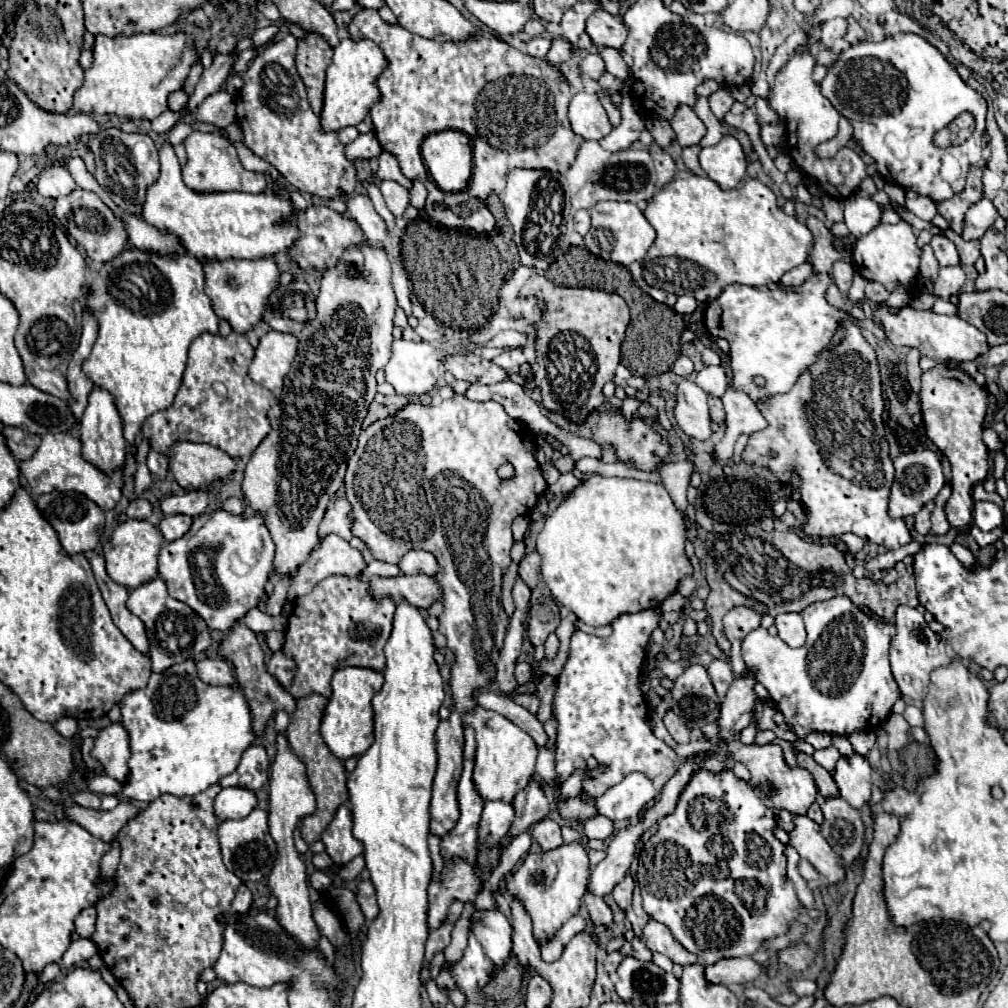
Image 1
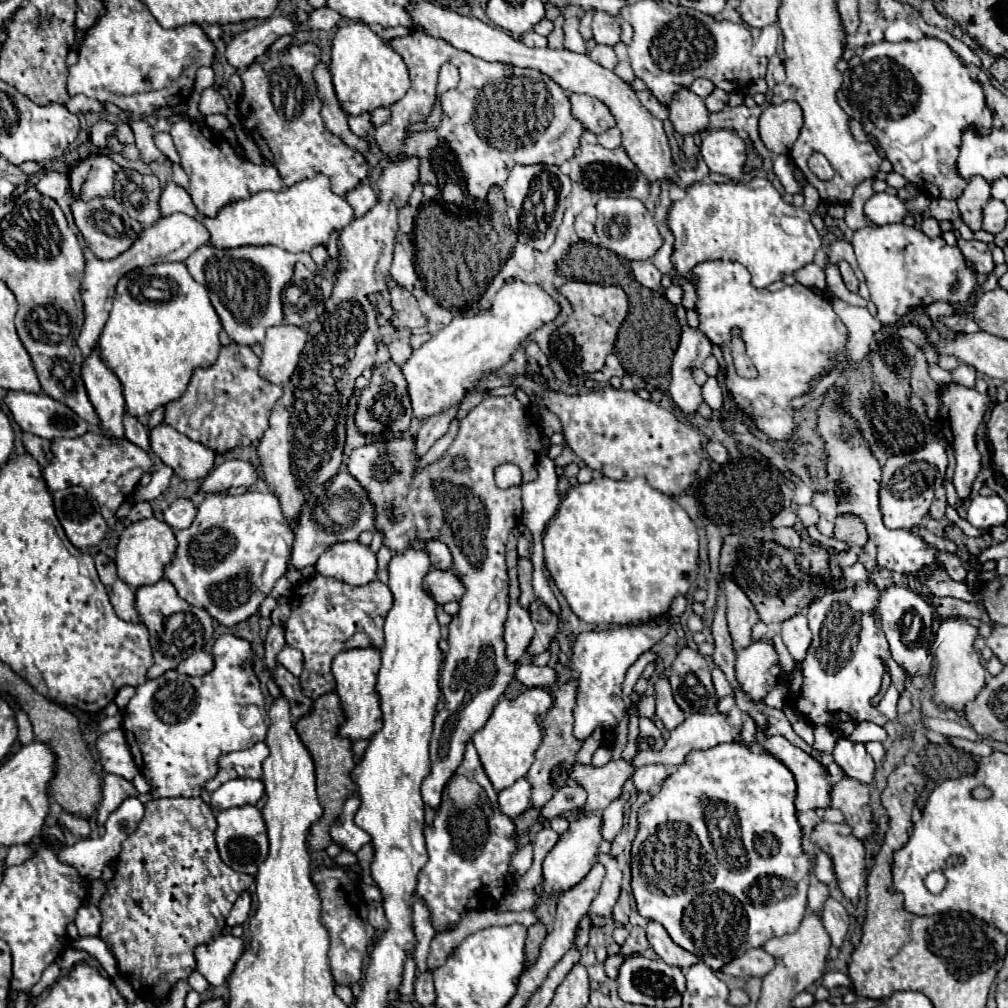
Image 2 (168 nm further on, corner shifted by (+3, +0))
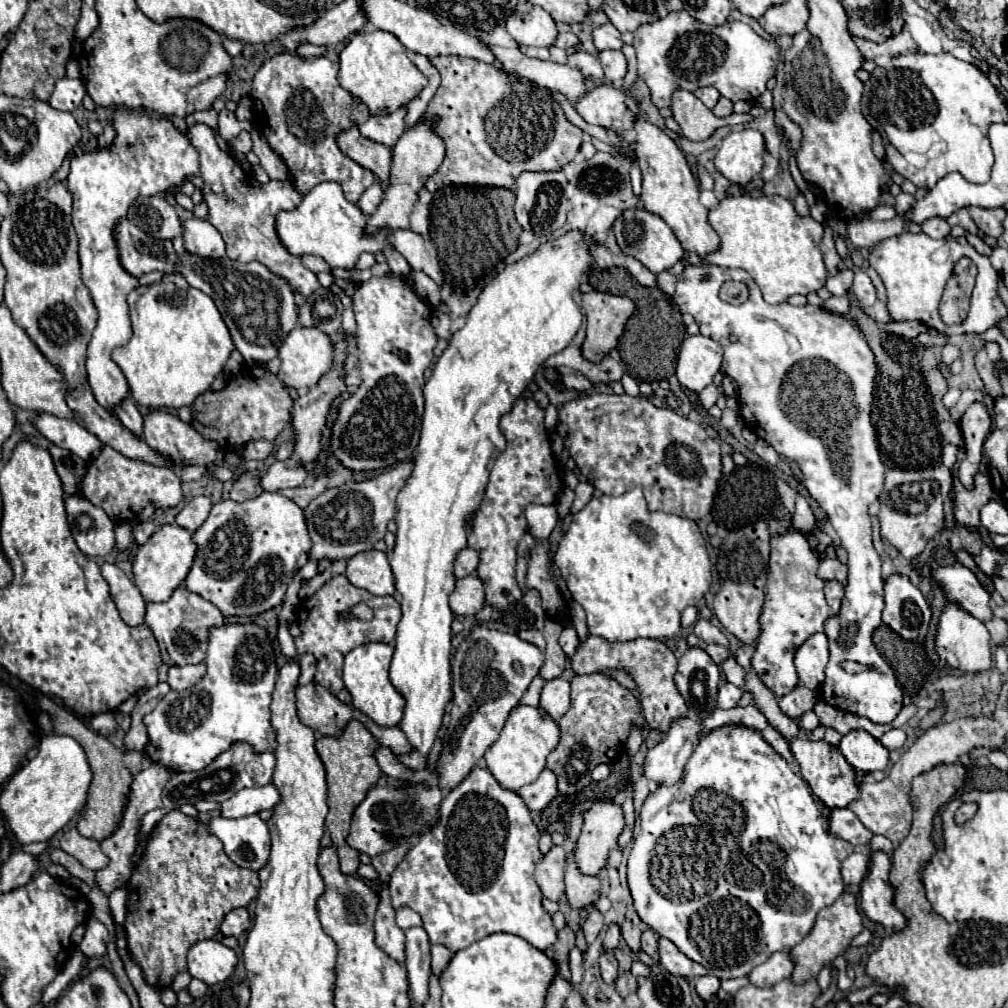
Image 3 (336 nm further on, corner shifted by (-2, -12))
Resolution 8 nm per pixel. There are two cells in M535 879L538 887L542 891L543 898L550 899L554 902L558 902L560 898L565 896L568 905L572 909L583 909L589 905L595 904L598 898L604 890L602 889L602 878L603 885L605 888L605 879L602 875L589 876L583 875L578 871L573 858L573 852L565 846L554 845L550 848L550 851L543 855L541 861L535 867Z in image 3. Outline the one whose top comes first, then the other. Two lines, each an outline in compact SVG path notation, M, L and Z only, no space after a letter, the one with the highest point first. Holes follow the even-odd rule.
M554 845L535 867L535 879L543 898L558 902L565 896L564 870L568 848Z
M569 850L566 858L566 868L564 870L565 898L572 909L583 909L595 904L605 888L605 879L602 875L583 875L578 871L573 858L573 852Z

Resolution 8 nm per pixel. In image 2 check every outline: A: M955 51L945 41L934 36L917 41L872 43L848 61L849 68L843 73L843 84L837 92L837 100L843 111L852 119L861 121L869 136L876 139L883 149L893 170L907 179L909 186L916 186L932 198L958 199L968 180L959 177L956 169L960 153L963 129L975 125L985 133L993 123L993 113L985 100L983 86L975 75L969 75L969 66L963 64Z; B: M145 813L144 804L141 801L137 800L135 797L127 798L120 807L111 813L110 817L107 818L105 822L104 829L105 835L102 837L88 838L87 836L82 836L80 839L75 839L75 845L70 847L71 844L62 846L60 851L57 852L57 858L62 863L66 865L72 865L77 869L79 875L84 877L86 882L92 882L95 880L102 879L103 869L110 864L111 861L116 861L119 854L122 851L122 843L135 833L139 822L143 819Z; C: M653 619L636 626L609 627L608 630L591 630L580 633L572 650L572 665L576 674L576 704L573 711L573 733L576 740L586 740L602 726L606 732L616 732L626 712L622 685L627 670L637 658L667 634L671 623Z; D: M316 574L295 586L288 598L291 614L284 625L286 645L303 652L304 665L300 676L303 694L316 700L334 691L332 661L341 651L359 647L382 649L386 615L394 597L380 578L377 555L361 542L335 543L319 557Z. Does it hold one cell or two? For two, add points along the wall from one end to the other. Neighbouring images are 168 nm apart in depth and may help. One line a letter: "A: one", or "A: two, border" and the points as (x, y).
A: one
B: one
C: one
D: two, border (317, 573), (333, 576), (353, 585), (365, 584), (379, 578)

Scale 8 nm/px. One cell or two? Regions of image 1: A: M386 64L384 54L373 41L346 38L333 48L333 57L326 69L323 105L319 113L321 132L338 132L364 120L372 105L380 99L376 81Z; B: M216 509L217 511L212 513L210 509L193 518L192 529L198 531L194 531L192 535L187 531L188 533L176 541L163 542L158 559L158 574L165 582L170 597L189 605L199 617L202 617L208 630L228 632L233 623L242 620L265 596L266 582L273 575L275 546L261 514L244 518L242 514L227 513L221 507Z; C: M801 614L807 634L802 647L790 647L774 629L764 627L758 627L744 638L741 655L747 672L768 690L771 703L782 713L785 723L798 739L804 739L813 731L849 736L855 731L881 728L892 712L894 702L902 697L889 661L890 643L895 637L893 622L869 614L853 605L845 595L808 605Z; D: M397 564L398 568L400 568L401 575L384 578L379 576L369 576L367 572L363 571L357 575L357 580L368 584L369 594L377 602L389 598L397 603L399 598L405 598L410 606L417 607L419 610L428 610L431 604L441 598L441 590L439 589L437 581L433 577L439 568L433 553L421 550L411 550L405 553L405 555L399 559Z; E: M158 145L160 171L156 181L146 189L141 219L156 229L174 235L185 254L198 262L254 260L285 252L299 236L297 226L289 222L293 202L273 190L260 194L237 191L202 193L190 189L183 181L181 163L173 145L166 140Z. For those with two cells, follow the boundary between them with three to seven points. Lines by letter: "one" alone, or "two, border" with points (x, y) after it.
A: one
B: one
C: one
D: two, border (401, 574), (420, 573), (432, 576)
E: one

